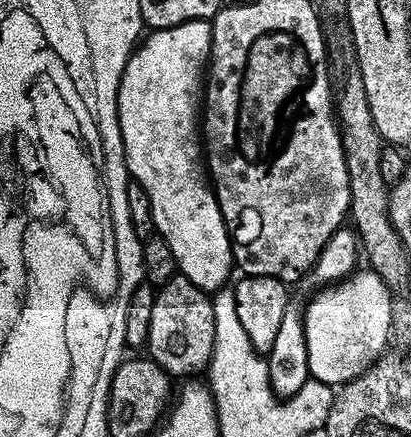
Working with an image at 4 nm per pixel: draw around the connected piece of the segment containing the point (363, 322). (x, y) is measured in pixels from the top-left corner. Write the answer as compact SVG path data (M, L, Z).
M370 269L360 271L320 288L304 308L310 378L332 387L342 387L360 377L386 354L391 343L395 298L379 275Z

